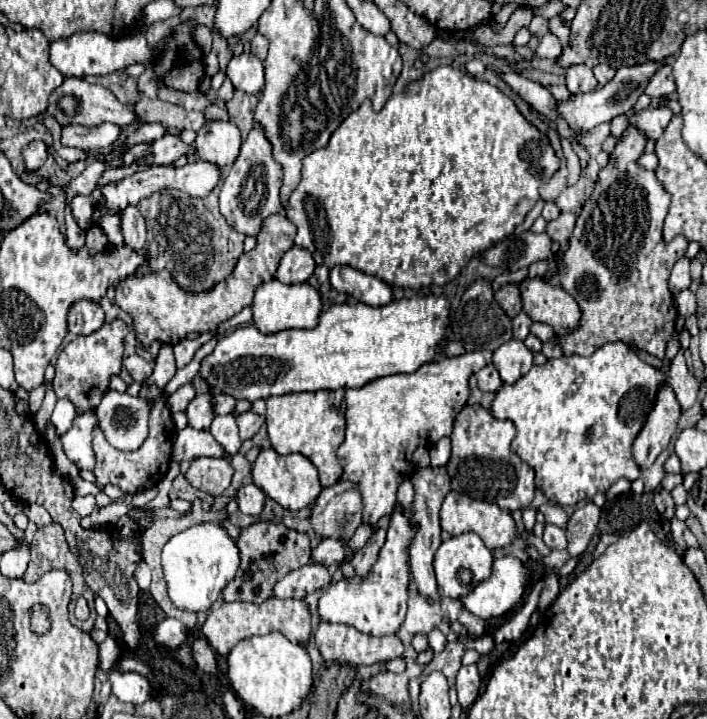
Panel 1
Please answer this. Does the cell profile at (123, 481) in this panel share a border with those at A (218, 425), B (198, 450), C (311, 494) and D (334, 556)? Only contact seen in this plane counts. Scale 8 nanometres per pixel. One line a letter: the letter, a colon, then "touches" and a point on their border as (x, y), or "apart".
A: apart
B: touches (172, 445)
C: apart
D: apart

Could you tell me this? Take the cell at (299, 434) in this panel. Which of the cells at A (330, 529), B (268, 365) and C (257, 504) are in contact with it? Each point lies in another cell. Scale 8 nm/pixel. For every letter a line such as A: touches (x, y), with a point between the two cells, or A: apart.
A: touches (332, 484)
B: touches (306, 391)
C: apart

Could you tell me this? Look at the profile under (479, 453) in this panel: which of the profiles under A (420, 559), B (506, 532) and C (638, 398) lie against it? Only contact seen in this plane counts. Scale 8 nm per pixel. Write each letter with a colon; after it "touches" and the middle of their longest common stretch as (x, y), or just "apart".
A: touches (449, 478)
B: touches (482, 500)
C: touches (511, 444)

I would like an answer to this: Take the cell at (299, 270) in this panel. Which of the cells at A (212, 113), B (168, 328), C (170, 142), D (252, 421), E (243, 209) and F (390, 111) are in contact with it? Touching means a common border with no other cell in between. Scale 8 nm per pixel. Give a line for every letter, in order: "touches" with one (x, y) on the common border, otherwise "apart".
A: apart
B: touches (280, 260)
C: apart
D: apart
E: apart
F: touches (308, 250)

